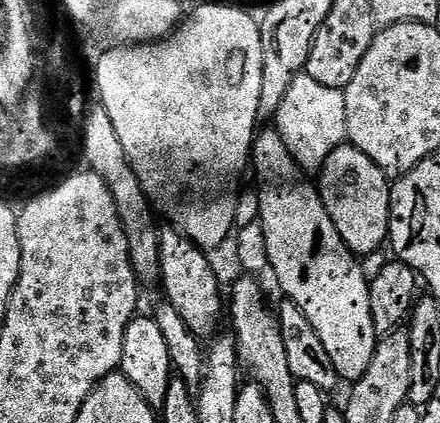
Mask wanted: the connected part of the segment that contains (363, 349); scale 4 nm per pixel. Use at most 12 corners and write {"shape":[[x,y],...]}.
{"shape":[[273,126],[251,146],[282,295],[340,381],[377,337],[363,265]]}

